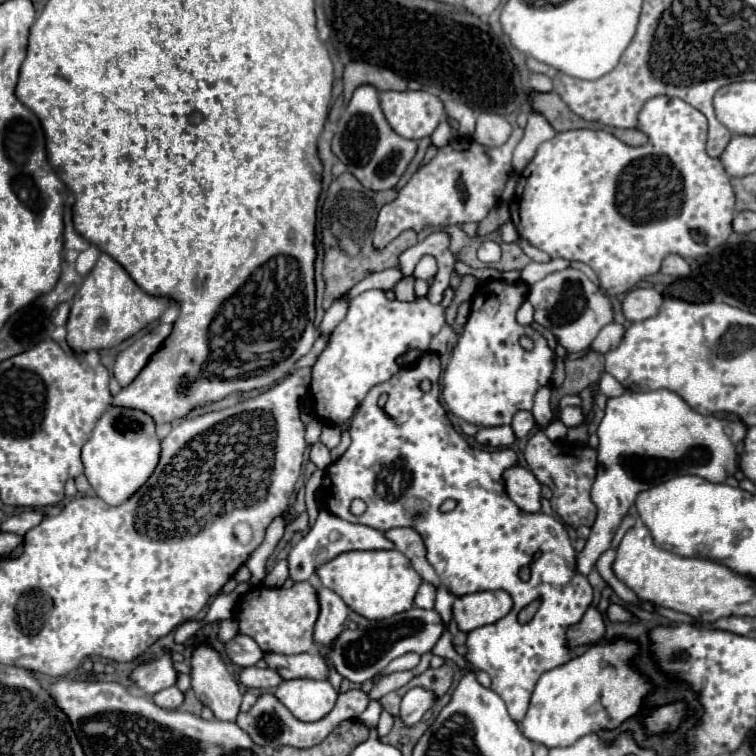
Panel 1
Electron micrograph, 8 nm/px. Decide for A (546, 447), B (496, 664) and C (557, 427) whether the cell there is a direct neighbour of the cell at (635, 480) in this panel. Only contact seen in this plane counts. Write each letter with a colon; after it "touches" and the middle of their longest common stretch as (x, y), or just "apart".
A: touches (591, 489)
B: touches (577, 567)
C: apart

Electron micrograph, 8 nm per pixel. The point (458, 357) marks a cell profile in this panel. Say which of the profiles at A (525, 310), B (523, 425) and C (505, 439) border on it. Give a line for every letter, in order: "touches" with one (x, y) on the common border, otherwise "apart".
A: touches (518, 308)
B: touches (518, 411)
C: touches (494, 426)

